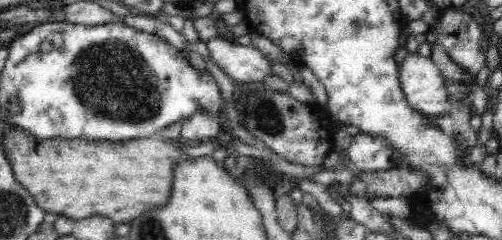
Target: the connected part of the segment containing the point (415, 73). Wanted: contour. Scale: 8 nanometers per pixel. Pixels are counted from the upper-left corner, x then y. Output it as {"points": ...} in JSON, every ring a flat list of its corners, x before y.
{"points":[[407,53,399,63,399,84,411,110,439,115,450,108,443,76,430,57]]}

